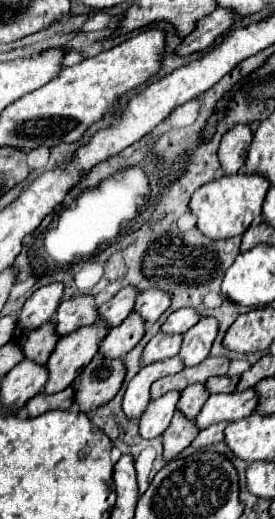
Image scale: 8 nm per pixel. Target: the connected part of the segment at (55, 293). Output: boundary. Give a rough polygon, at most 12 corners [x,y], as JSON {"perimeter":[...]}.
{"perimeter":[[62,283],[36,289],[16,315],[28,333],[52,321],[62,297]]}

